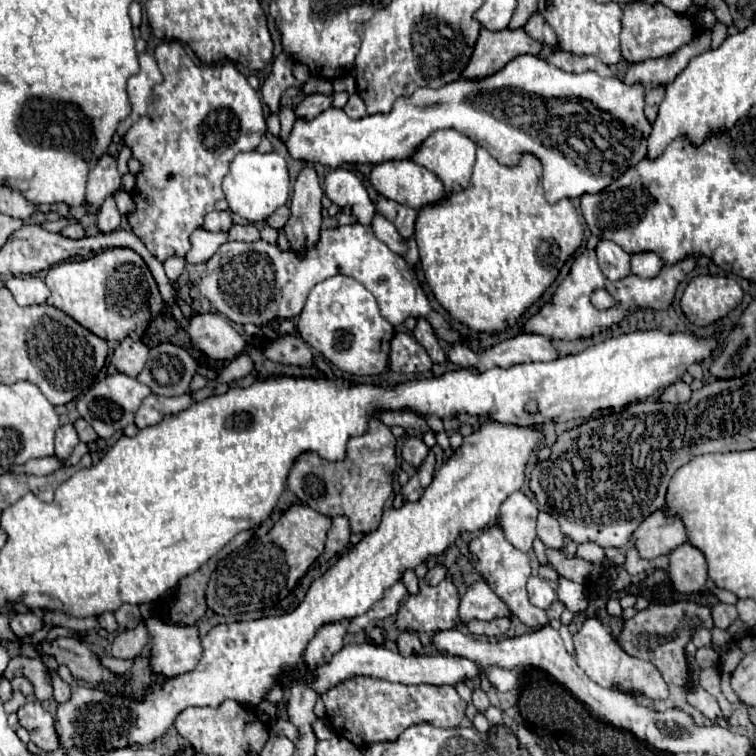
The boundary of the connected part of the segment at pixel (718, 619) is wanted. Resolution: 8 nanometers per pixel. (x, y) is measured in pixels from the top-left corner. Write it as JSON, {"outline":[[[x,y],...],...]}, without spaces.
{"outline":[[[719,602],[717,606],[713,606],[713,620],[717,628],[727,630],[735,620],[737,620],[737,610],[733,604],[723,604]]]}

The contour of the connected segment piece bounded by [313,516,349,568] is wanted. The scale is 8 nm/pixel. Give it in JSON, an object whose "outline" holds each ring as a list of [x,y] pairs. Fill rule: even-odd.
{"outline":[[[337,516],[337,518],[333,518],[331,530],[327,534],[325,550],[323,550],[323,554],[317,558],[317,562],[313,566],[319,568],[321,564],[333,560],[337,554],[347,550],[347,544],[349,544],[349,520],[345,516]]]}

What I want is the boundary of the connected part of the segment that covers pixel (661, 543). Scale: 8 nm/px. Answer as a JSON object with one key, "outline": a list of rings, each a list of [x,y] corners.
{"outline":[[[661,508],[641,522],[635,532],[635,540],[641,558],[657,558],[661,554],[669,554],[679,544],[687,542],[689,536],[681,518],[671,516],[669,520],[665,516],[665,510]]]}

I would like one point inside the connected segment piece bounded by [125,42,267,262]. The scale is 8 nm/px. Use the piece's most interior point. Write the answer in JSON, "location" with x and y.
{"location":[204,115]}

